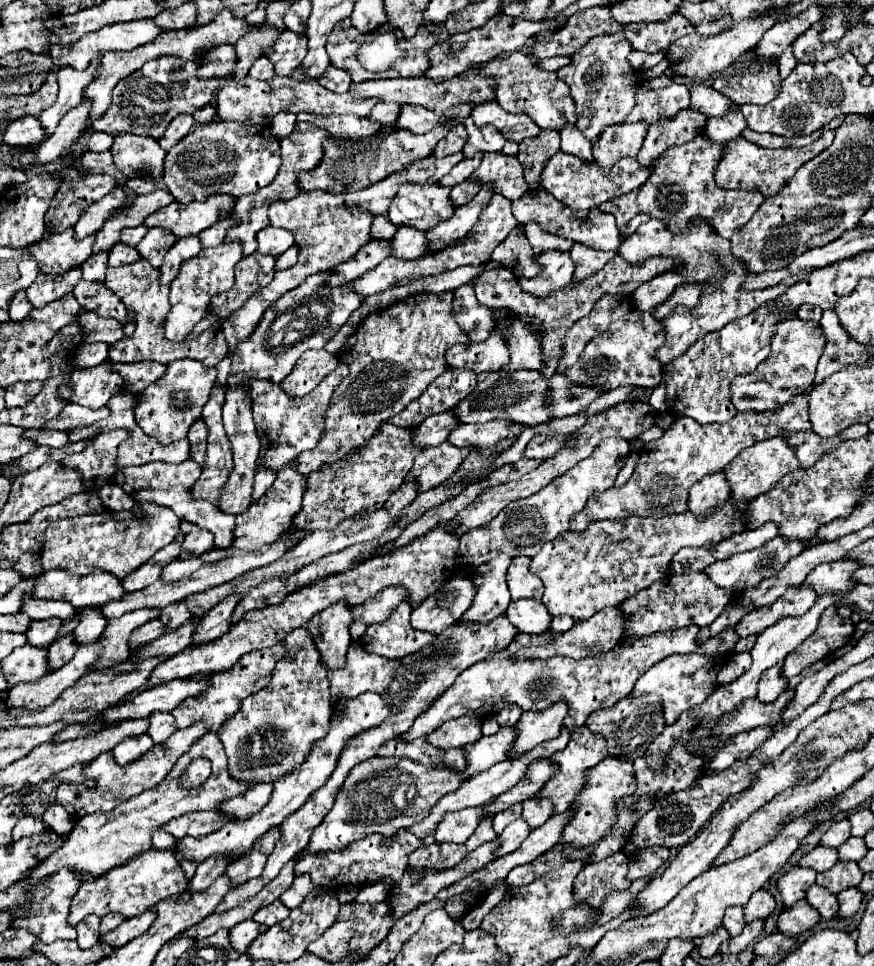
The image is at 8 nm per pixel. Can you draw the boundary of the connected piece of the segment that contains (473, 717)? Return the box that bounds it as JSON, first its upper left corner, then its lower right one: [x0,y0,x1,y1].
[426,714,482,750]

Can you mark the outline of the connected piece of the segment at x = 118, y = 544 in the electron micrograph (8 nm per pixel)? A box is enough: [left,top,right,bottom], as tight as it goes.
[40,502,180,578]

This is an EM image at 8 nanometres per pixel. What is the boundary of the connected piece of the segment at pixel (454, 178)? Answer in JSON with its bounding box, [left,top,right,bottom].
[440,152,482,188]

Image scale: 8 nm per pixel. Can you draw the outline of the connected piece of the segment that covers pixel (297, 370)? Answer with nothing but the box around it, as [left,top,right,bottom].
[280,350,338,398]

